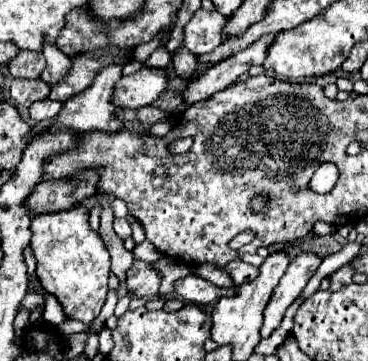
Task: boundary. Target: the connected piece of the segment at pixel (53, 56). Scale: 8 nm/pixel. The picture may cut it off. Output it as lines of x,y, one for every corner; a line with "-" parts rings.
45,44
43,54
47,58
47,66
41,74
41,80
47,82
49,86
55,86
59,80
63,80
63,76
67,76
69,68
71,68
71,58
65,56
57,46
53,44

